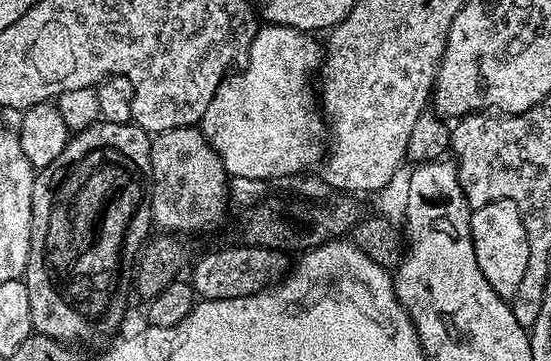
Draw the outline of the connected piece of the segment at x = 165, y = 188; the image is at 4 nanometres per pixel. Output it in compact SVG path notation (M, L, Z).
M196 126L170 128L155 135L148 148L146 166L150 171L152 218L160 225L161 231L173 236L185 236L184 234L196 234L199 230L212 230L223 220L224 213L228 210L228 202L230 203L230 175L224 169L222 160L212 151L212 145L205 140L203 133Z

